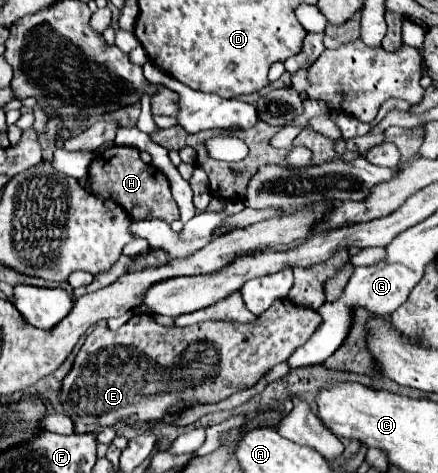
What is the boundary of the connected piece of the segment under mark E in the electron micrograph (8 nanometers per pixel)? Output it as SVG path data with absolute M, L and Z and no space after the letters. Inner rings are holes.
M278 299L276 303L272 303L272 307L268 311L264 311L256 321L252 323L234 323L234 321L202 321L202 323L196 323L196 325L188 325L188 327L162 327L158 323L154 323L154 319L150 319L150 315L134 315L126 325L122 325L118 331L112 331L108 327L96 327L84 341L76 361L74 361L74 367L72 371L66 375L64 383L62 383L62 391L60 391L60 403L64 407L64 411L70 415L70 419L74 421L74 427L76 427L76 433L96 433L98 429L104 429L108 425L130 425L130 423L150 423L150 421L160 421L162 419L162 413L164 413L164 407L168 407L168 403L172 403L172 399L200 399L200 403L218 403L222 399L226 399L228 395L236 393L238 389L244 389L244 387L252 387L260 381L260 377L270 371L274 365L282 363L288 359L288 355L292 355L292 351L296 351L296 347L300 347L300 343L306 343L308 337L312 335L312 331L316 331L316 327L320 325L320 315L314 311L314 309L308 309L308 307L302 307L302 305L296 305L288 299ZM198 359L220 359L220 361L214 361L214 377L210 373L206 373L206 369L198 369Z

